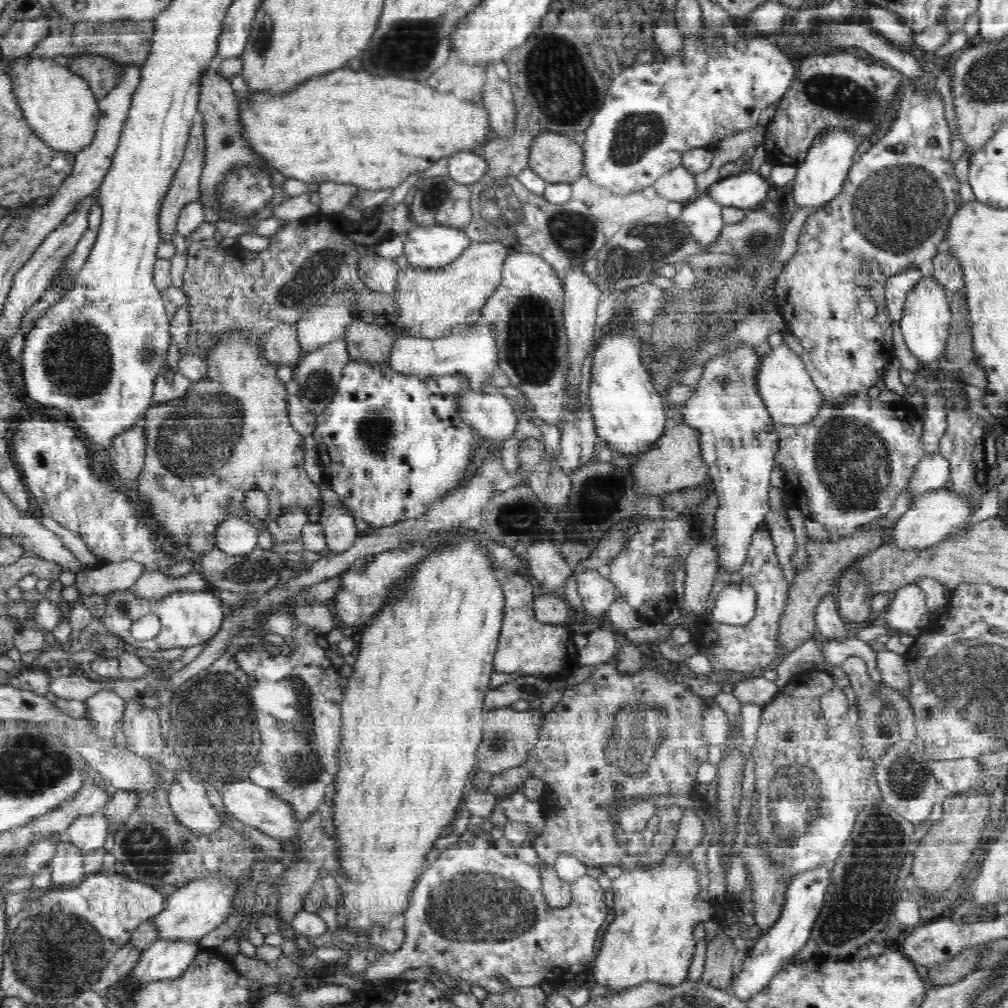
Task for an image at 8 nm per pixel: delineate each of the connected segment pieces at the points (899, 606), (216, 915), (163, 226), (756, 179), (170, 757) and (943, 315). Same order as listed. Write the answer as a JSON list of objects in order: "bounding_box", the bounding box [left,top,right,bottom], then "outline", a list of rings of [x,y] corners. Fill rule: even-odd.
[{"bounding_box":[885,585,926,633],"outline":[[[918,585],[899,588],[891,594],[891,603],[885,608],[885,621],[892,633],[914,630],[926,614],[926,595]]]},{"bounding_box":[153,878,236,943],"outline":[[[202,878],[200,882],[195,879],[194,882],[184,884],[180,890],[176,890],[168,900],[166,908],[160,912],[160,915],[153,917],[157,939],[167,940],[190,940],[196,943],[212,932],[219,924],[226,922],[226,916],[232,912],[232,898],[234,890],[224,888],[224,884],[236,884],[236,880],[218,880],[218,878]]]},{"bounding_box":[159,113,205,242],"outline":[[[197,113],[193,118],[192,126],[190,128],[189,143],[183,154],[183,160],[176,170],[174,178],[168,188],[168,192],[164,197],[160,214],[159,214],[159,227],[161,242],[172,242],[174,234],[176,234],[177,214],[180,212],[182,206],[188,204],[190,201],[197,200],[200,196],[200,178],[205,164],[205,134],[203,129],[203,116]]]},{"bounding_box":[706,170,770,209],"outline":[[[751,170],[730,175],[710,184],[706,189],[709,198],[722,207],[756,209],[770,190],[769,181]]]},{"bounding_box":[120,699,182,770],"outline":[[[134,699],[126,701],[120,728],[123,731],[121,742],[137,755],[158,759],[166,770],[182,770],[179,756],[161,735],[160,725],[156,710]]]},{"bounding_box":[898,275,952,366],"outline":[[[922,275],[906,298],[904,314],[898,324],[906,347],[916,356],[919,363],[935,366],[937,359],[944,353],[952,316],[949,301],[947,290],[934,279],[934,275]]]}]

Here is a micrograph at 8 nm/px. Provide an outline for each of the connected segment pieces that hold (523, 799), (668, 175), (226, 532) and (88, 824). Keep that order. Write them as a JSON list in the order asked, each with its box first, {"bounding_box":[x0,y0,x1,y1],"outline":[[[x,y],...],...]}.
[{"bounding_box":[498,792,547,842],"outline":[[[520,792],[511,793],[509,796],[500,798],[498,807],[504,810],[507,822],[523,820],[530,827],[530,841],[534,842],[541,838],[541,834],[547,827],[544,819],[544,811],[540,802],[528,800],[525,794]]]},{"bounding_box":[652,165,697,202],"outline":[[[682,165],[665,172],[652,187],[668,201],[684,202],[694,197],[697,190],[695,174]]]},{"bounding_box":[215,518,258,555],"outline":[[[231,518],[216,528],[215,546],[229,555],[247,555],[257,547],[258,532],[251,521]]]},{"bounding_box":[65,811,110,855],"outline":[[[99,811],[74,819],[65,832],[70,838],[70,843],[85,855],[104,847],[110,828],[104,812]]]}]

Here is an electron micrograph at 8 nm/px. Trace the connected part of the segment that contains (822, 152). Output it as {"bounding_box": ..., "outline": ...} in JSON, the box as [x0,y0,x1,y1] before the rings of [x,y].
{"bounding_box":[793,131,858,208],"outline":[[[832,131],[818,140],[807,152],[802,163],[797,167],[797,175],[794,178],[793,198],[801,208],[803,206],[822,206],[829,203],[842,190],[849,169],[858,156],[858,144],[856,139],[848,131]]]}

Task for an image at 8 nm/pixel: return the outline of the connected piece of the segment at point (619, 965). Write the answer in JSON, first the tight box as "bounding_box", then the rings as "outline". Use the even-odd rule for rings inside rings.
{"bounding_box":[591,850,713,994],"outline":[[[671,850],[668,851],[662,864],[653,864],[649,868],[652,868],[652,871],[630,868],[612,880],[611,888],[614,898],[612,910],[616,918],[603,933],[600,950],[593,958],[594,968],[591,974],[596,984],[606,984],[618,994],[644,983],[658,983],[666,987],[675,987],[683,983],[687,979],[688,968],[696,954],[694,928],[713,918],[711,904],[698,899],[702,892],[700,874],[694,868],[690,855],[680,857]]]}

